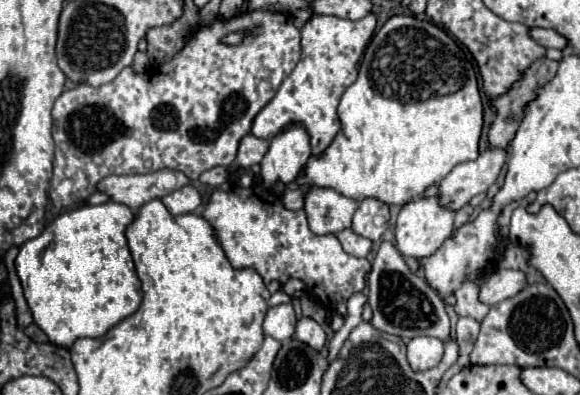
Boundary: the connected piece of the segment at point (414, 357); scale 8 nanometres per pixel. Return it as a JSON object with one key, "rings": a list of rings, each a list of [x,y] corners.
{"rings":[[[415,337],[409,341],[409,365],[413,371],[435,367],[443,357],[443,341],[435,337]]]}

